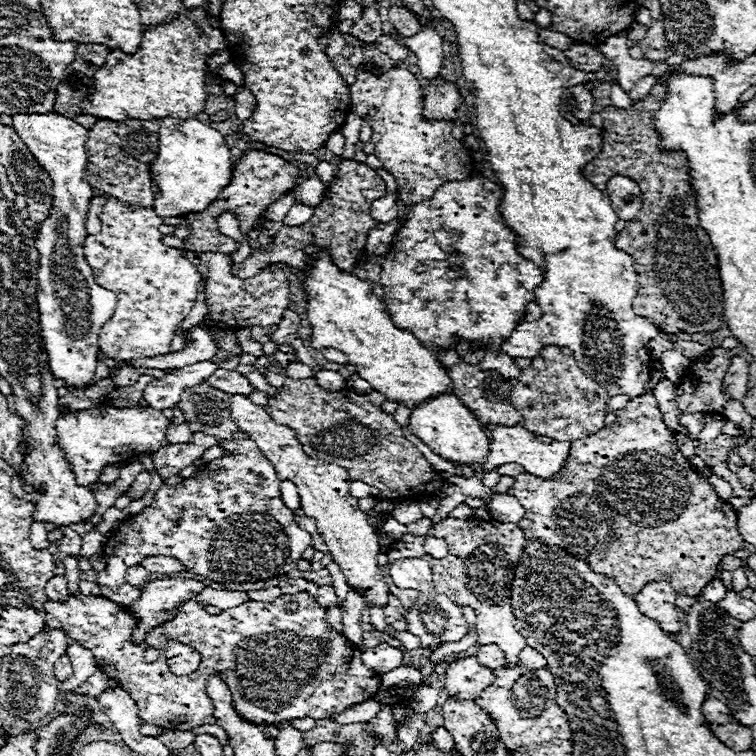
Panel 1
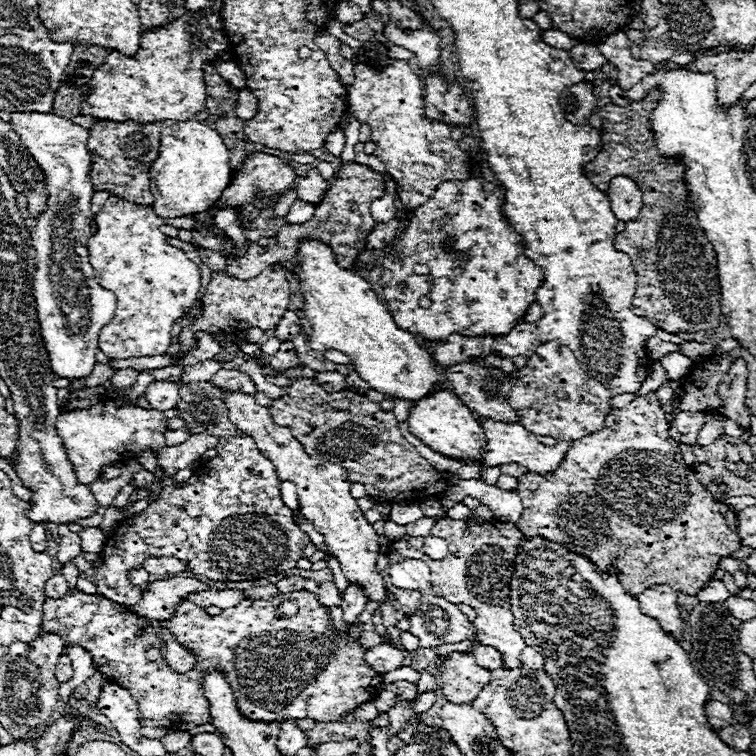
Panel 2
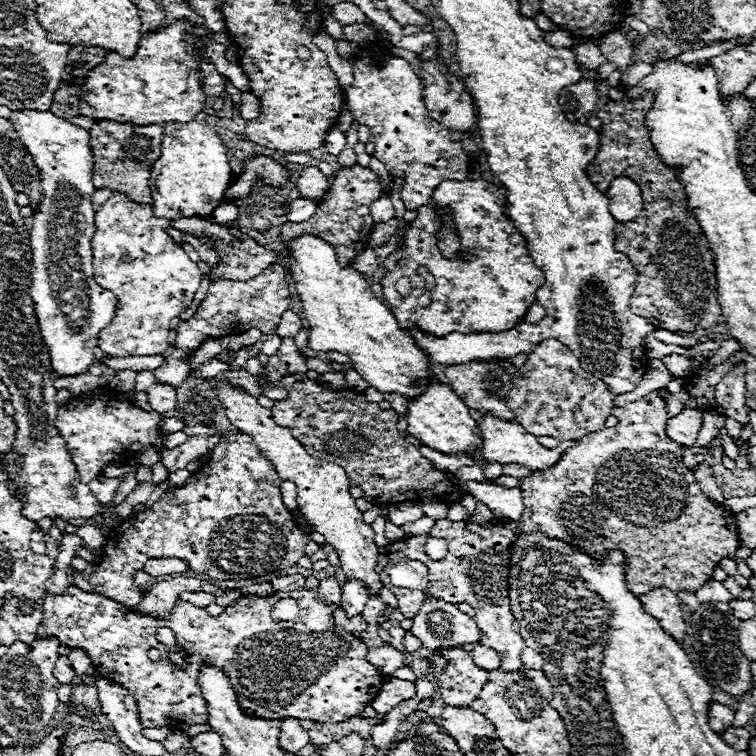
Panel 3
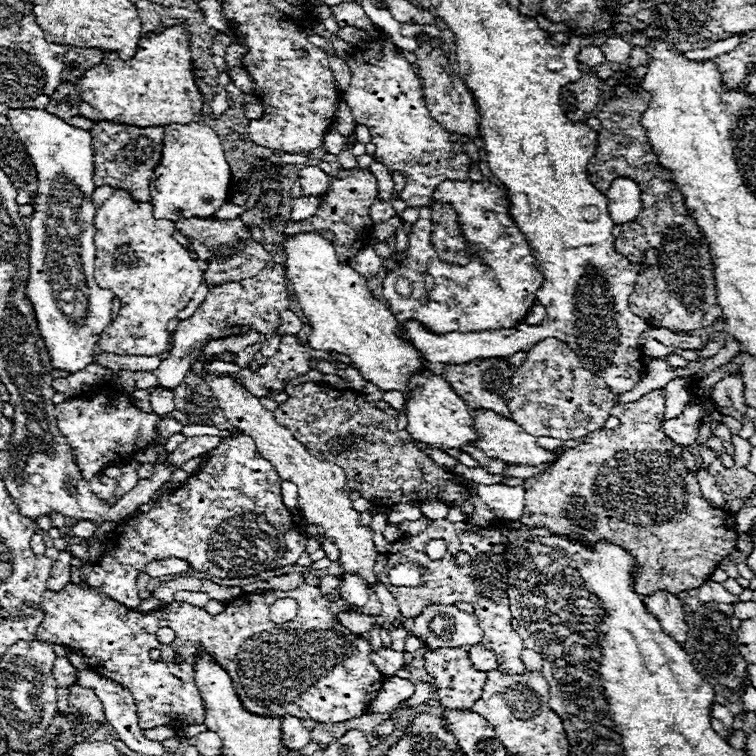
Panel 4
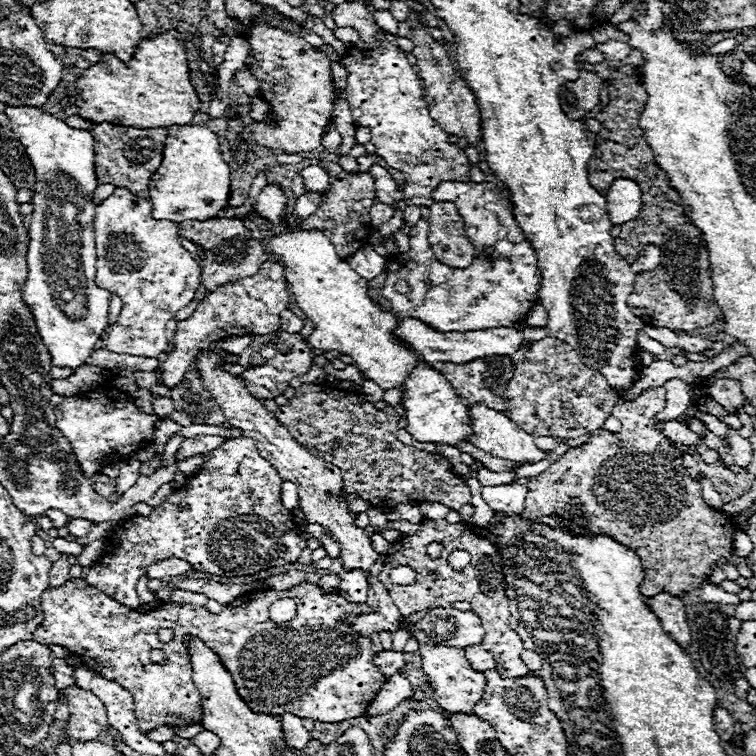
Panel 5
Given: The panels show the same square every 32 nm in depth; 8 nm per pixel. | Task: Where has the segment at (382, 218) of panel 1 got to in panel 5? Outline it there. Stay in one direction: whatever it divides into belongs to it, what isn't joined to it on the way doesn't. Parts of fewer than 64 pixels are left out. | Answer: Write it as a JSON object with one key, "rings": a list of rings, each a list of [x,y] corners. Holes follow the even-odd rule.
{"rings":[[[376,202],[372,208],[370,208],[370,222],[372,222],[372,226],[382,226],[384,222],[388,222],[390,218],[394,216],[394,206],[390,206],[390,204],[380,204],[380,202]]]}

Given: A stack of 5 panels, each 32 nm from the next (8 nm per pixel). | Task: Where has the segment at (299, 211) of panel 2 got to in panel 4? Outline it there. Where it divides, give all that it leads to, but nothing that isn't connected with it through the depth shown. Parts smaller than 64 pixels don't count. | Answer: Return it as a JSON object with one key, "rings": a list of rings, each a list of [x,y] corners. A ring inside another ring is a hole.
{"rings":[[[300,196],[300,198],[296,198],[296,200],[294,200],[294,206],[292,206],[290,218],[292,218],[294,222],[306,220],[306,218],[310,218],[310,216],[316,212],[318,204],[320,204],[320,198],[318,198],[318,196]]]}

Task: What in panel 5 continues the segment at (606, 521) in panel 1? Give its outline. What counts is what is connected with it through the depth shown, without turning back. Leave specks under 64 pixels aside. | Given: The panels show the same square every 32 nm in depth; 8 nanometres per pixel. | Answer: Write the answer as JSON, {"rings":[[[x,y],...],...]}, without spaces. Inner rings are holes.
{"rings":[[[664,386],[646,388],[642,396],[634,402],[620,400],[614,406],[612,416],[622,422],[622,430],[618,434],[596,430],[588,444],[568,450],[546,472],[534,476],[528,482],[530,492],[526,496],[524,508],[524,518],[528,520],[560,512],[574,530],[604,532],[616,538],[616,542],[632,546],[636,552],[640,552],[640,558],[648,570],[642,586],[644,596],[654,596],[662,592],[680,596],[682,592],[698,588],[706,580],[706,576],[710,576],[714,564],[720,558],[732,554],[732,534],[736,532],[730,516],[710,508],[704,502],[700,482],[686,476],[686,470],[682,466],[682,452],[672,442],[668,442],[660,430],[656,430],[652,416],[664,408],[664,400]]]}

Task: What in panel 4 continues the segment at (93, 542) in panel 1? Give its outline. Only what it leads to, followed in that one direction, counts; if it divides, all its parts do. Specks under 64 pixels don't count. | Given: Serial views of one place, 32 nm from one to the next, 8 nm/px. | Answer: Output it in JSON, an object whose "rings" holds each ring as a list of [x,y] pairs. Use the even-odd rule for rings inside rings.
{"rings":[[[78,520],[76,524],[72,524],[72,534],[78,536],[78,538],[90,538],[96,530],[96,524],[94,522],[88,522],[88,520]]]}

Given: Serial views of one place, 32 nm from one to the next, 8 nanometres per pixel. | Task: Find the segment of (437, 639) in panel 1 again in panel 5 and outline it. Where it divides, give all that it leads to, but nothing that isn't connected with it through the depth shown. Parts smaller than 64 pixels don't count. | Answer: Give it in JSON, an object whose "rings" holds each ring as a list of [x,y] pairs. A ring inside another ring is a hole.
{"rings":[[[432,608],[432,612],[416,622],[418,630],[424,630],[440,646],[476,646],[482,644],[484,628],[474,612],[462,612],[456,608]]]}

